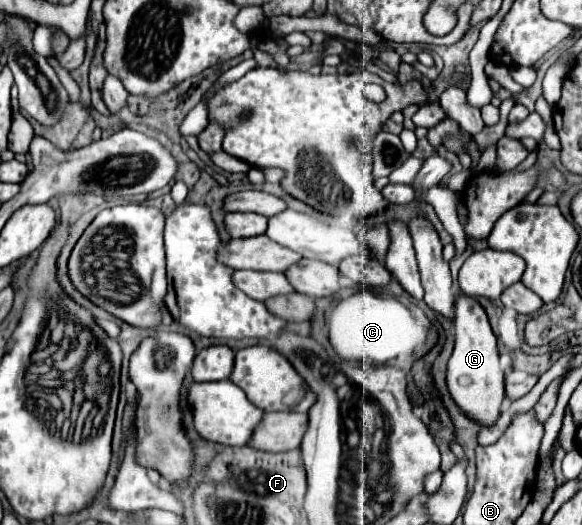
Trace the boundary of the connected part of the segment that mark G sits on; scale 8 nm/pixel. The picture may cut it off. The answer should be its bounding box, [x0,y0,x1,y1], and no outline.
[447,293,505,427]

